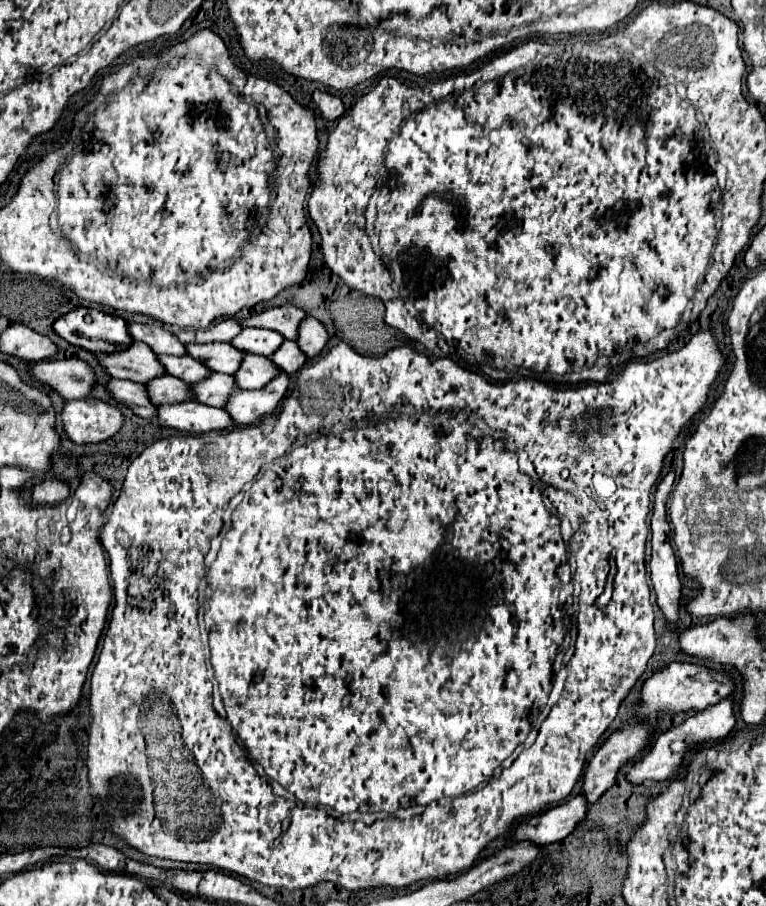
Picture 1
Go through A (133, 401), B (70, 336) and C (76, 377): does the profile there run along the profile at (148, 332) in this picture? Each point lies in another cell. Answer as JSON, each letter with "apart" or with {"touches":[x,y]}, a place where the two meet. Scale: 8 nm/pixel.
{"A":"apart","B":{"touches":[128,332]},"C":"apart"}

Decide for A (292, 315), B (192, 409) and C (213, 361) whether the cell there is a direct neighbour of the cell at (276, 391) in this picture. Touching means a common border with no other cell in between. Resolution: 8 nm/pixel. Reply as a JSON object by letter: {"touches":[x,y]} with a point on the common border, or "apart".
{"A":"apart","B":{"touches":[229,415]},"C":"apart"}

